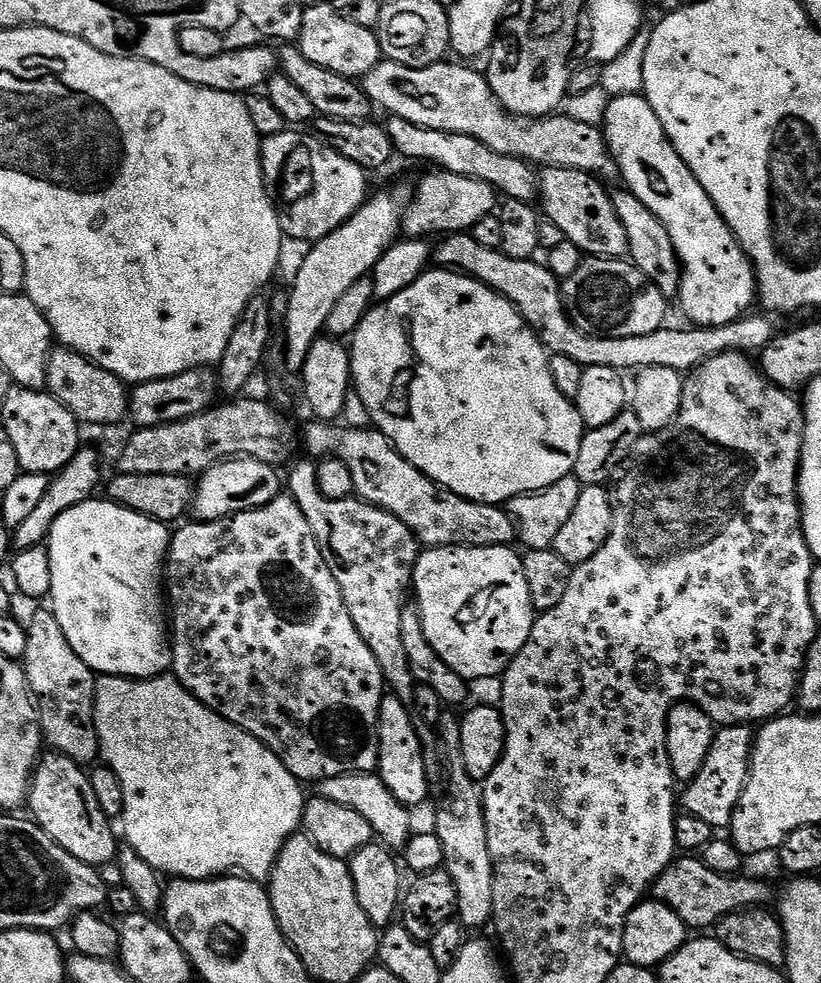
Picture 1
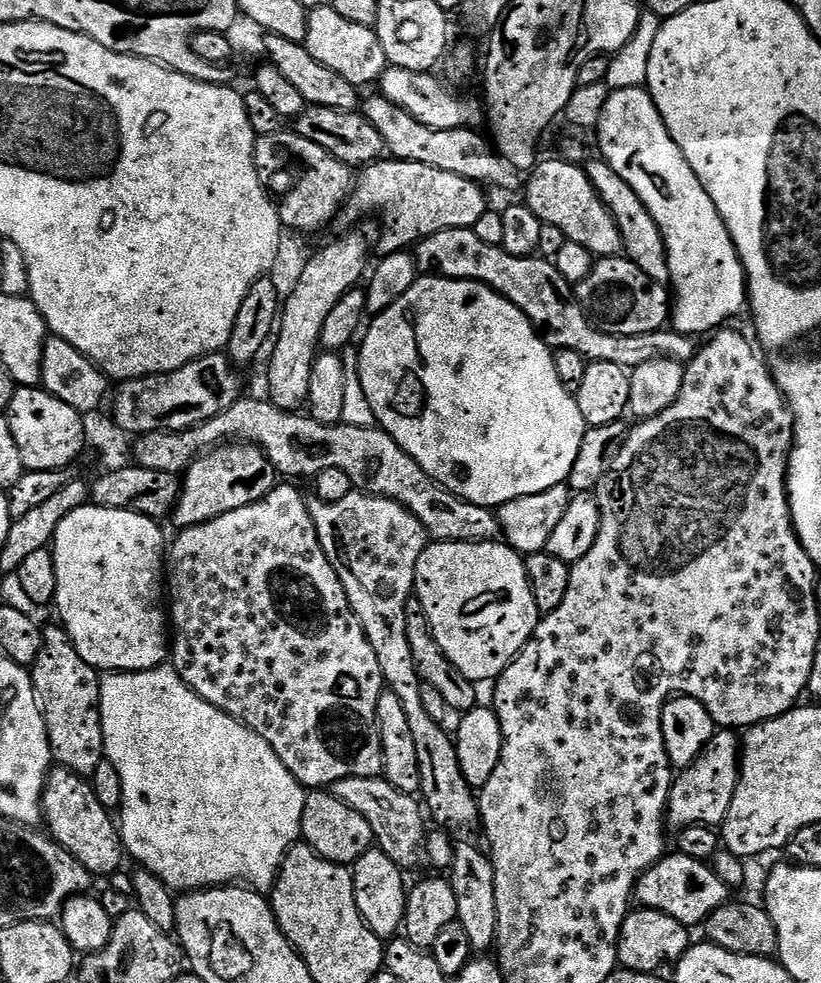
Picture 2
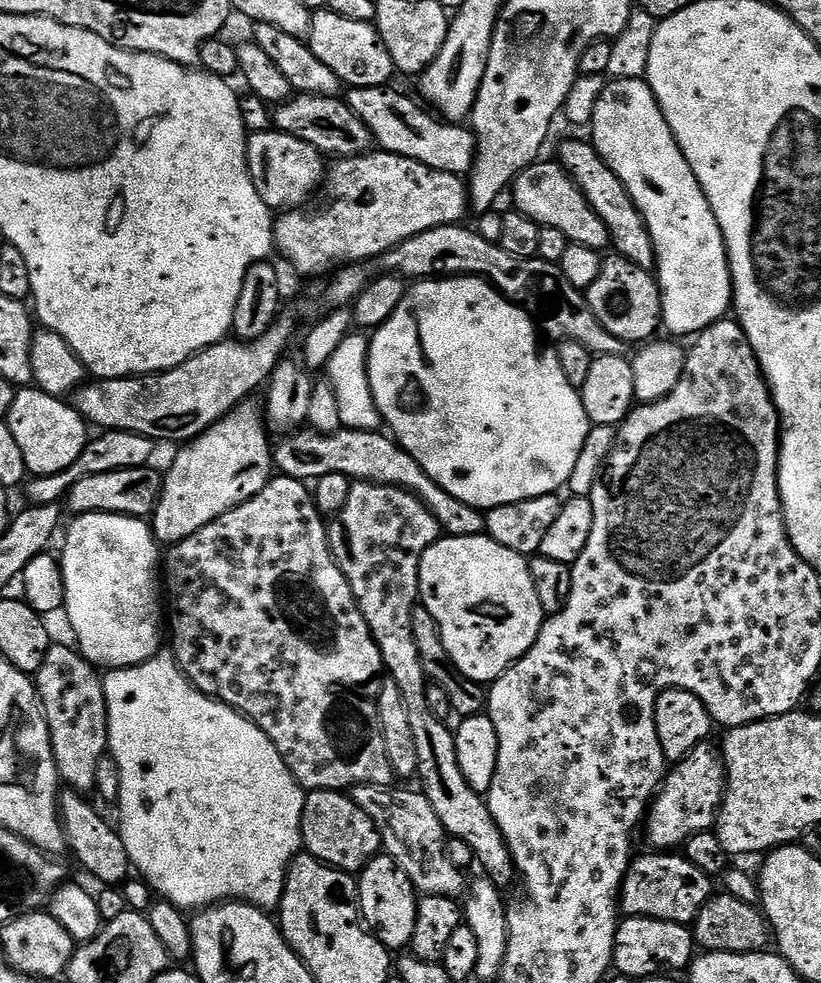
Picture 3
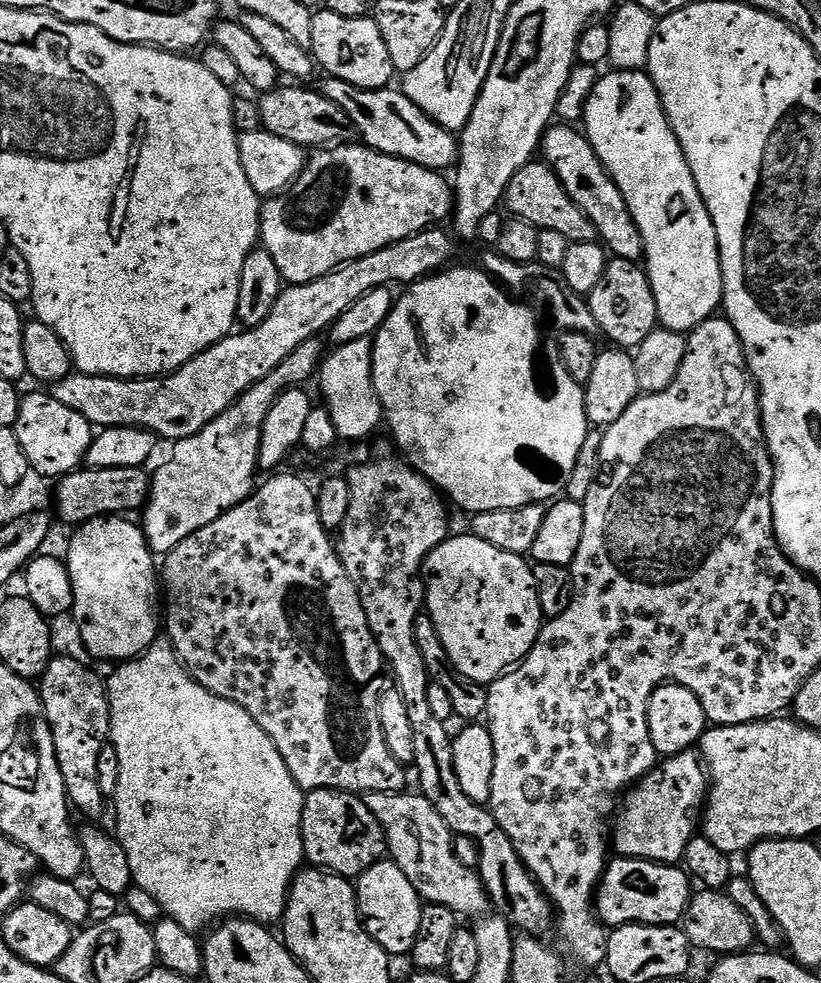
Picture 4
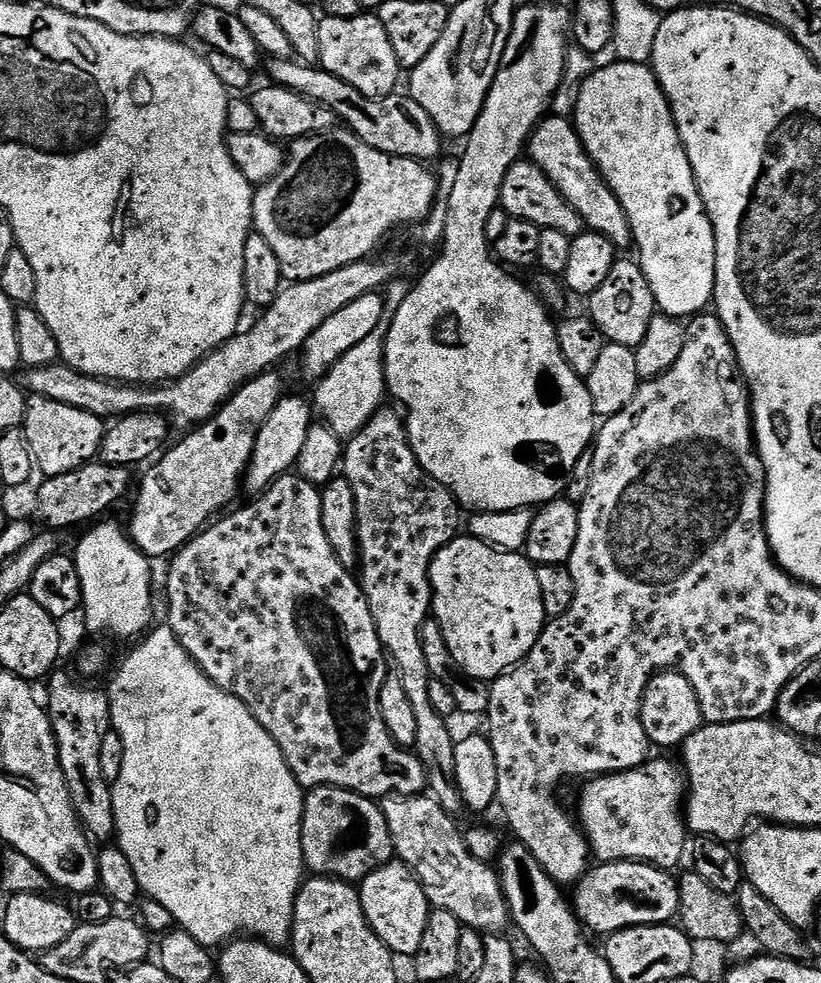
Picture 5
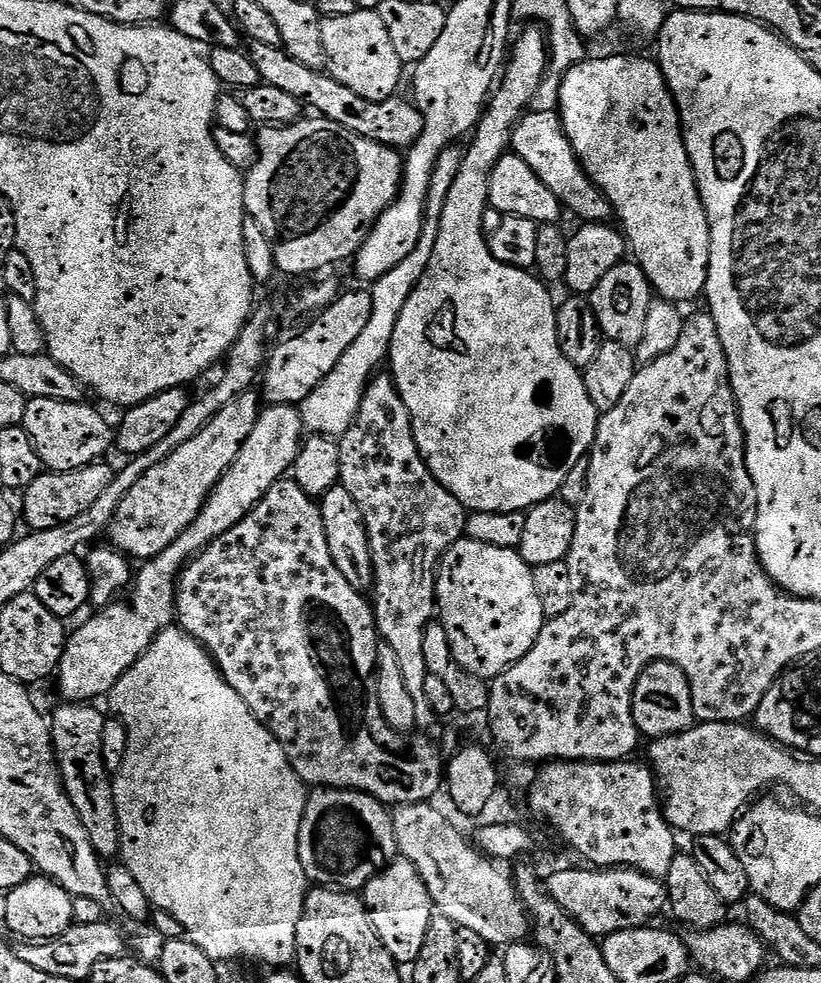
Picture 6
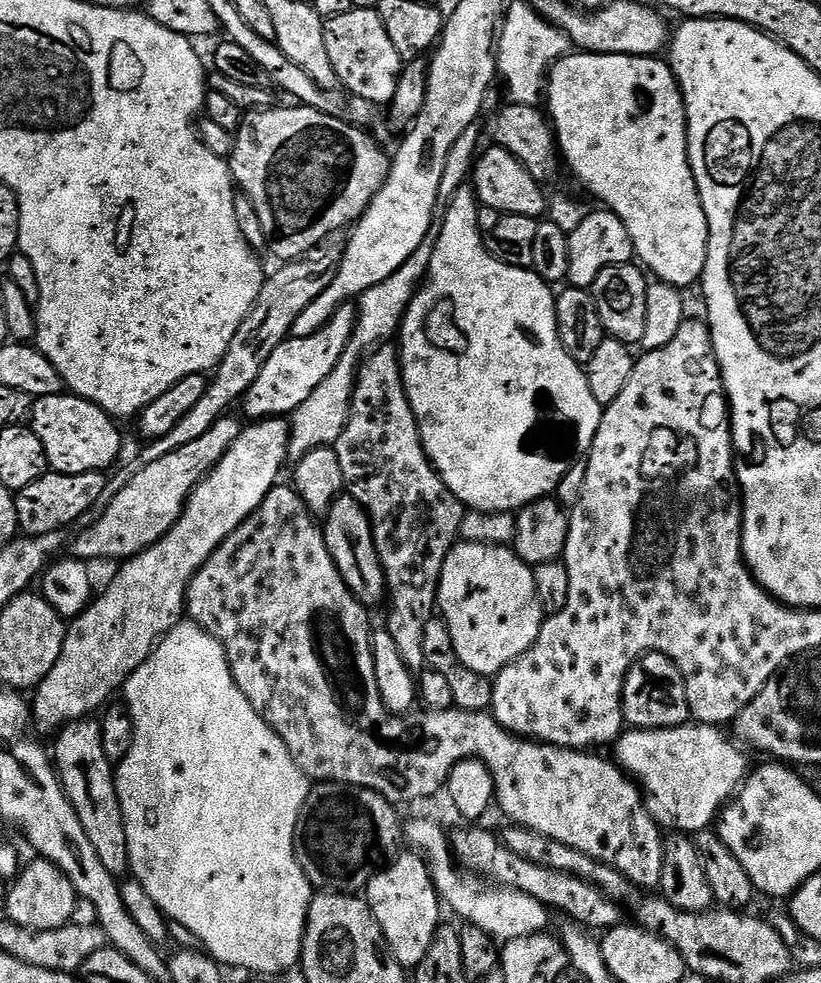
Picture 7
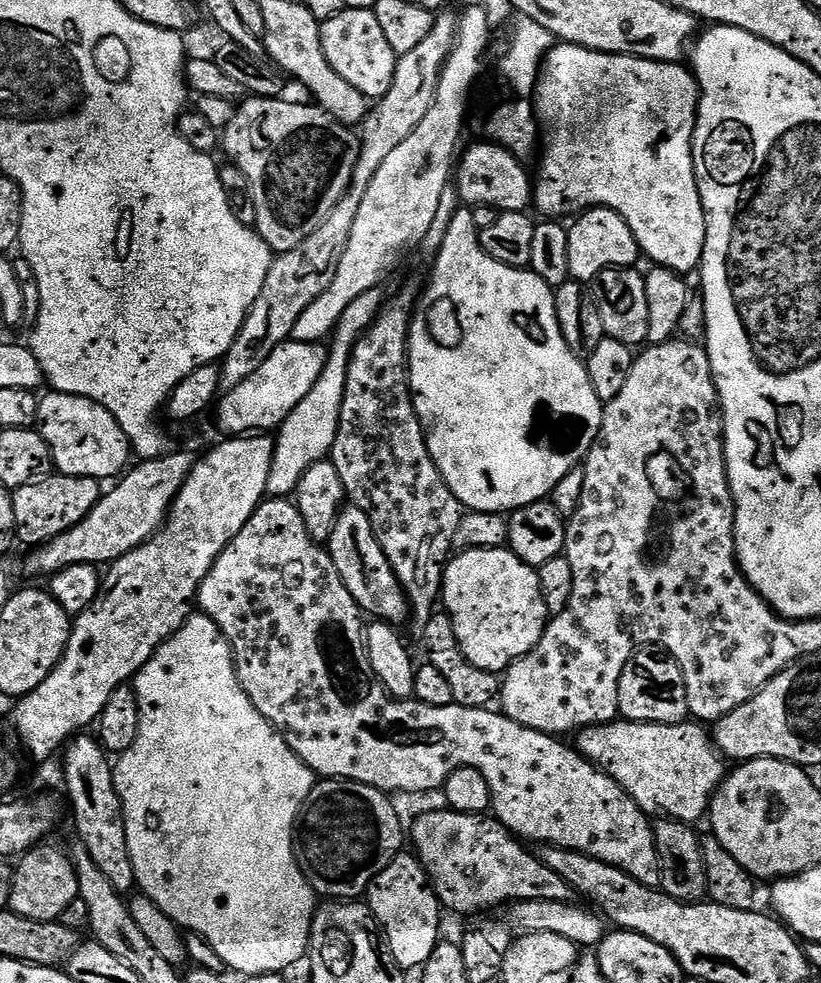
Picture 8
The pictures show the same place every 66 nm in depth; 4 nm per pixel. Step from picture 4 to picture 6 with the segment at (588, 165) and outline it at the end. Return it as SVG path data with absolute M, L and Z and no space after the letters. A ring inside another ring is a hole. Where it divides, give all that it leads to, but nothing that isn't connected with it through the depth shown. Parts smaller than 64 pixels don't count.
M529 111L520 117L520 122L512 132L511 151L542 178L542 186L553 192L565 209L568 208L577 216L577 221L586 224L602 224L613 219L612 203L602 194L599 186L589 178L584 167L580 165L578 154L570 142L560 119L559 111L535 112Z

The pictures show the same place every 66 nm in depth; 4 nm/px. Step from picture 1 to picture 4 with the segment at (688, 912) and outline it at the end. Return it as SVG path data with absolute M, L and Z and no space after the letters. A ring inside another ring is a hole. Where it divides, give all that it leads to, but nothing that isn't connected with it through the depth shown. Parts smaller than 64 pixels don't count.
M616 858L604 870L596 888L594 907L597 917L609 929L627 924L663 924L676 926L685 919L694 895L694 880L683 867L659 864L653 860Z

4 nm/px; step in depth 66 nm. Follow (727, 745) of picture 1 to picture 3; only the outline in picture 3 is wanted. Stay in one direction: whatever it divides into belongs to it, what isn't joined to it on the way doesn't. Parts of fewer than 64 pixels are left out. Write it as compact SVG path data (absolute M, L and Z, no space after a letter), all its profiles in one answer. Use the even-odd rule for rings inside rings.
M712 742L695 748L683 760L671 765L672 773L663 777L658 791L651 801L646 817L648 840L656 850L676 850L689 840L696 832L707 832L715 825L716 815L720 813L720 804L724 800L724 790L728 786L728 774L724 766L721 753L712 745Z

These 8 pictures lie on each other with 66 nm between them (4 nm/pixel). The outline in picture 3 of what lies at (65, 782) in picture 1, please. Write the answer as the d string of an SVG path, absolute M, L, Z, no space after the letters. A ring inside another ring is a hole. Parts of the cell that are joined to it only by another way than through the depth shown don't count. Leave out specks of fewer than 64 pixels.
M68 790L59 797L60 818L64 825L67 847L72 848L76 860L92 876L97 876L104 886L120 886L129 879L130 865L126 846L122 842L119 831L104 821L104 816L81 793Z

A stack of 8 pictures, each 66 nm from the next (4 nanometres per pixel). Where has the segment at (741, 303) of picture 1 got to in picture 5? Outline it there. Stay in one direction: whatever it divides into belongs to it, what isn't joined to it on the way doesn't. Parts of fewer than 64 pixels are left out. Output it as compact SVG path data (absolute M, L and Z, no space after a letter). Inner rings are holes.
M611 62L605 68L597 67L591 76L584 79L580 85L578 102L574 113L574 123L582 142L586 146L592 160L598 166L598 170L604 175L605 182L614 190L618 202L622 202L622 210L626 210L626 218L630 218L632 227L632 238L635 251L640 251L638 263L640 269L646 274L650 282L650 290L656 299L656 307L665 316L677 318L691 318L703 313L704 308L713 303L716 294L716 235L712 229L712 219L708 217L708 211L704 208L704 203L700 197L700 191L696 185L696 176L692 173L692 167L688 161L688 155L684 149L684 143L680 141L680 131L676 129L676 119L672 116L672 108L668 100L664 97L664 91L660 89L660 83L656 80L656 74L648 64L631 65L623 62Z

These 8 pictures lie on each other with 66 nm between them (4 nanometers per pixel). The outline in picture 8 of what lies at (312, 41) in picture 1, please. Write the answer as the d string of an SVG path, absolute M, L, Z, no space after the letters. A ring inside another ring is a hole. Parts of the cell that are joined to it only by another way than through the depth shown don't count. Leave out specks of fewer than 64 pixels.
M347 8L342 14L321 23L320 37L326 62L330 62L330 66L334 66L334 70L338 70L338 74L342 74L342 78L354 86L354 90L372 102L381 100L387 94L394 82L398 57L386 39L373 9Z

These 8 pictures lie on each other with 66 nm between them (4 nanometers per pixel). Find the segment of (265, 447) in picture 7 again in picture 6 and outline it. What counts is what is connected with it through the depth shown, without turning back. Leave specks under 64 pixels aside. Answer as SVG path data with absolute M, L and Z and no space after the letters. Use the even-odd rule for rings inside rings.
M274 404L265 407L261 411L258 422L254 422L254 430L250 430L250 438L246 438L246 442L242 446L242 450L238 454L238 458L234 460L230 466L230 470L220 480L218 486L213 490L211 494L208 495L208 501L204 503L204 509L199 512L198 518L190 525L190 527L184 531L182 535L178 537L174 543L170 546L166 546L166 550L162 550L162 554L158 554L152 560L145 560L139 565L138 571L134 576L134 583L131 585L130 593L132 592L132 597L129 598L128 604L120 604L121 602L113 602L107 606L101 607L100 612L97 616L92 616L76 633L69 635L67 637L64 653L60 659L60 667L58 669L58 677L60 676L60 692L64 695L63 699L68 702L96 702L99 696L107 697L112 691L112 687L117 684L117 682L122 678L122 674L126 674L126 670L130 670L134 666L134 662L138 662L138 658L142 658L142 654L148 652L149 646L154 643L158 637L160 637L163 632L173 627L174 621L176 620L176 589L178 587L178 581L181 577L181 573L187 568L188 564L196 557L199 552L203 552L208 545L213 544L215 540L222 534L226 534L226 530L230 530L234 526L238 526L238 522L242 522L242 518L246 518L246 514L250 514L250 510L256 507L261 500L264 499L265 494L270 490L270 486L274 486L282 479L285 479L292 471L292 464L296 461L296 455L300 453L300 446L304 443L306 439L306 429L304 423L302 422L302 414L300 413L299 407L294 404Z

